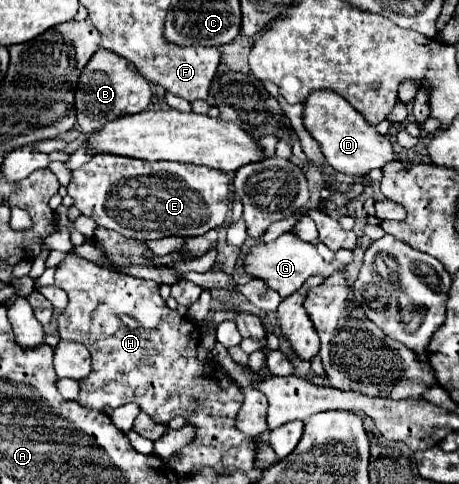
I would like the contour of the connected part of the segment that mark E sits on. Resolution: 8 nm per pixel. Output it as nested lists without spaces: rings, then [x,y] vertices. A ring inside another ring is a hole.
[[[111,153],[93,155],[83,167],[73,171],[73,179],[69,183],[69,195],[75,199],[75,207],[81,215],[87,215],[97,221],[97,225],[105,229],[113,229],[127,239],[163,239],[163,237],[195,237],[203,235],[209,229],[217,229],[225,223],[229,211],[229,189],[231,177],[223,171],[215,171],[209,167],[173,163],[173,161],[139,161]]]

